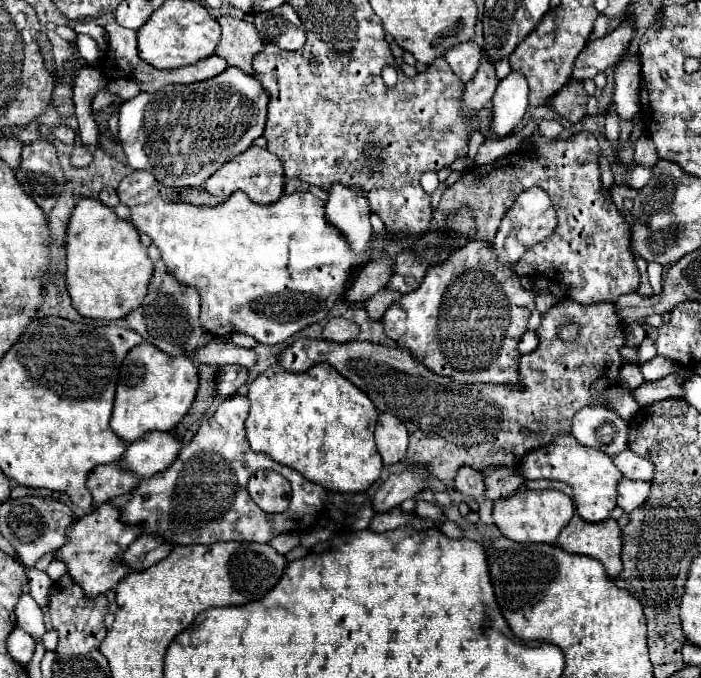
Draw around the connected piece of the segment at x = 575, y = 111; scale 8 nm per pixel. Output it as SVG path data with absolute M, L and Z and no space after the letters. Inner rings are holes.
M572 79L568 85L564 85L564 89L560 89L560 93L556 93L554 111L566 117L568 121L576 123L586 115L586 99L588 93L584 91L582 81Z

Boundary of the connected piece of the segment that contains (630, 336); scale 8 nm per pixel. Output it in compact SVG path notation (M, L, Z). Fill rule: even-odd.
M638 323L626 325L626 345L638 347L642 343L642 339L644 339L644 329Z

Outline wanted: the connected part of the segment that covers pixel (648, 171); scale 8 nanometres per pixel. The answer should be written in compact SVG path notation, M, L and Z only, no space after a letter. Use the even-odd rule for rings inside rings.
M640 165L632 167L626 175L628 185L636 187L636 189L642 189L650 181L650 177L652 177L652 167L640 167Z

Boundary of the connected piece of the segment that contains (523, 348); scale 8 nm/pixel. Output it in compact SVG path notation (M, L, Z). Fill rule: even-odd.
M526 331L524 333L524 337L520 339L520 353L524 355L524 353L530 353L530 351L534 351L538 347L538 335L534 333L534 331Z

